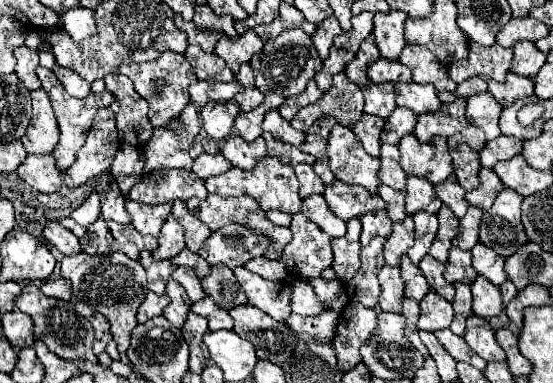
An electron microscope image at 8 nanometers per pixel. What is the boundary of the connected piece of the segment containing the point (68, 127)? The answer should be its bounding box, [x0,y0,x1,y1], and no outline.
[37,67,113,171]

